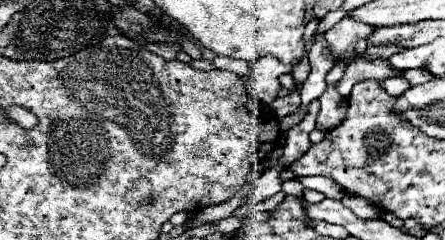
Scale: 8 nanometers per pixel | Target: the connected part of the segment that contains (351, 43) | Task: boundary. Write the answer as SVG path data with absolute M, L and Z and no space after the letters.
M344 17L340 23L336 23L330 31L326 31L326 41L332 49L332 55L338 61L352 61L354 59L354 47L358 39L366 39L372 35L374 25L352 21L350 17Z

